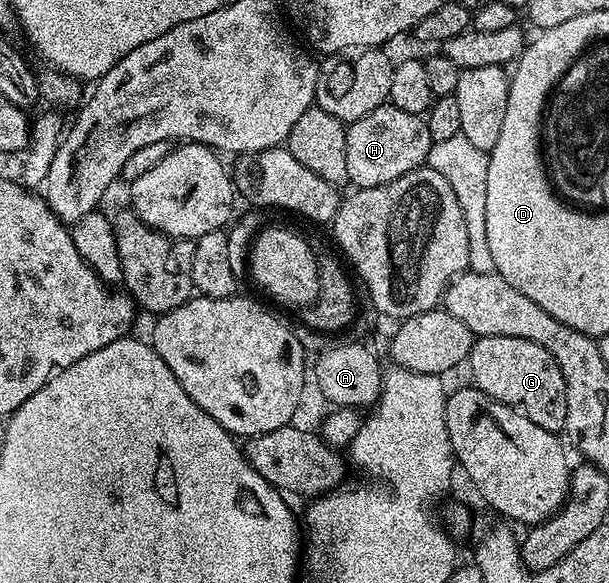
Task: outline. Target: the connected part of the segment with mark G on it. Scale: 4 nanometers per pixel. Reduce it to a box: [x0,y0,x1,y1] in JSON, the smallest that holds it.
[470,336,567,432]

